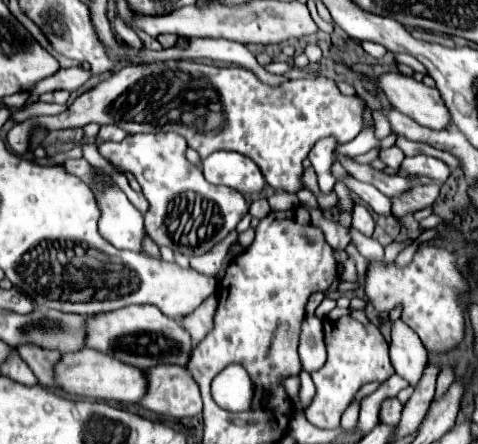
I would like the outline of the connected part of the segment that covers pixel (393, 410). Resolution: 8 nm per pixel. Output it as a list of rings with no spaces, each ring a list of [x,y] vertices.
[[[386,398],[380,404],[380,424],[396,426],[400,422],[400,410],[402,410],[402,404],[398,402],[398,398]]]

